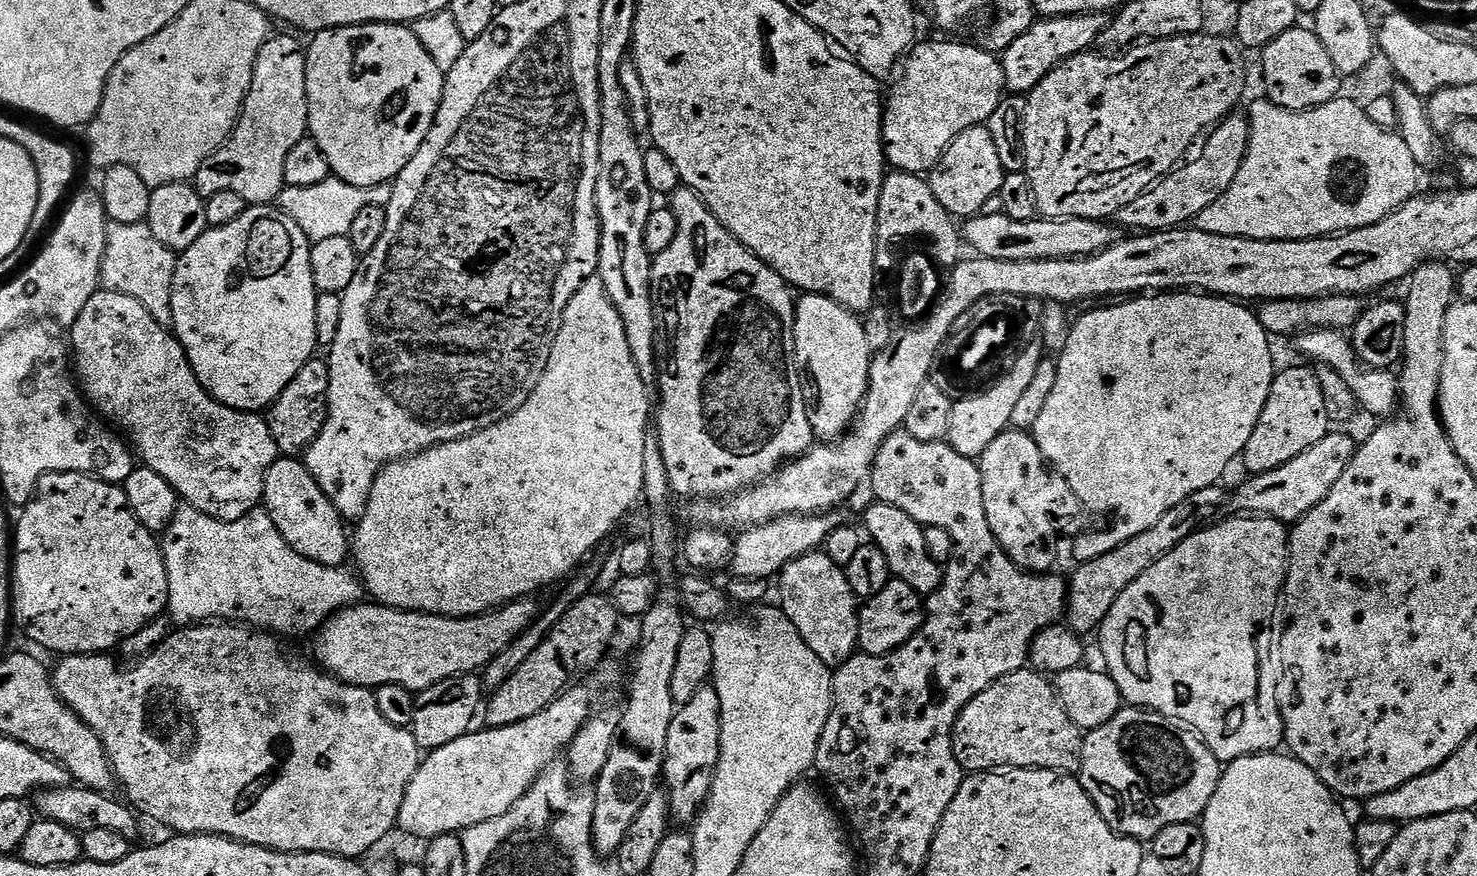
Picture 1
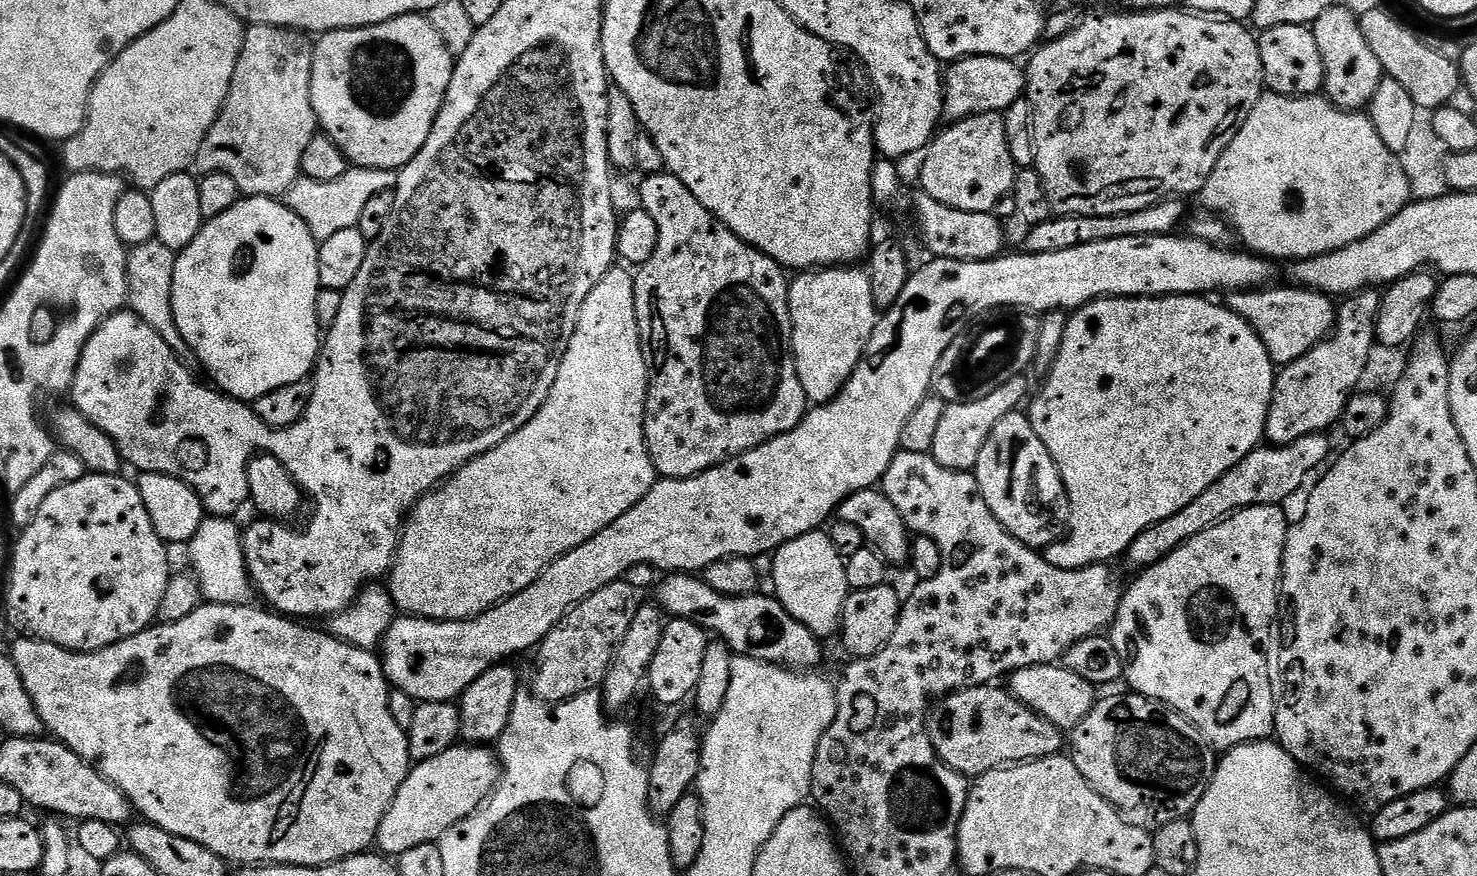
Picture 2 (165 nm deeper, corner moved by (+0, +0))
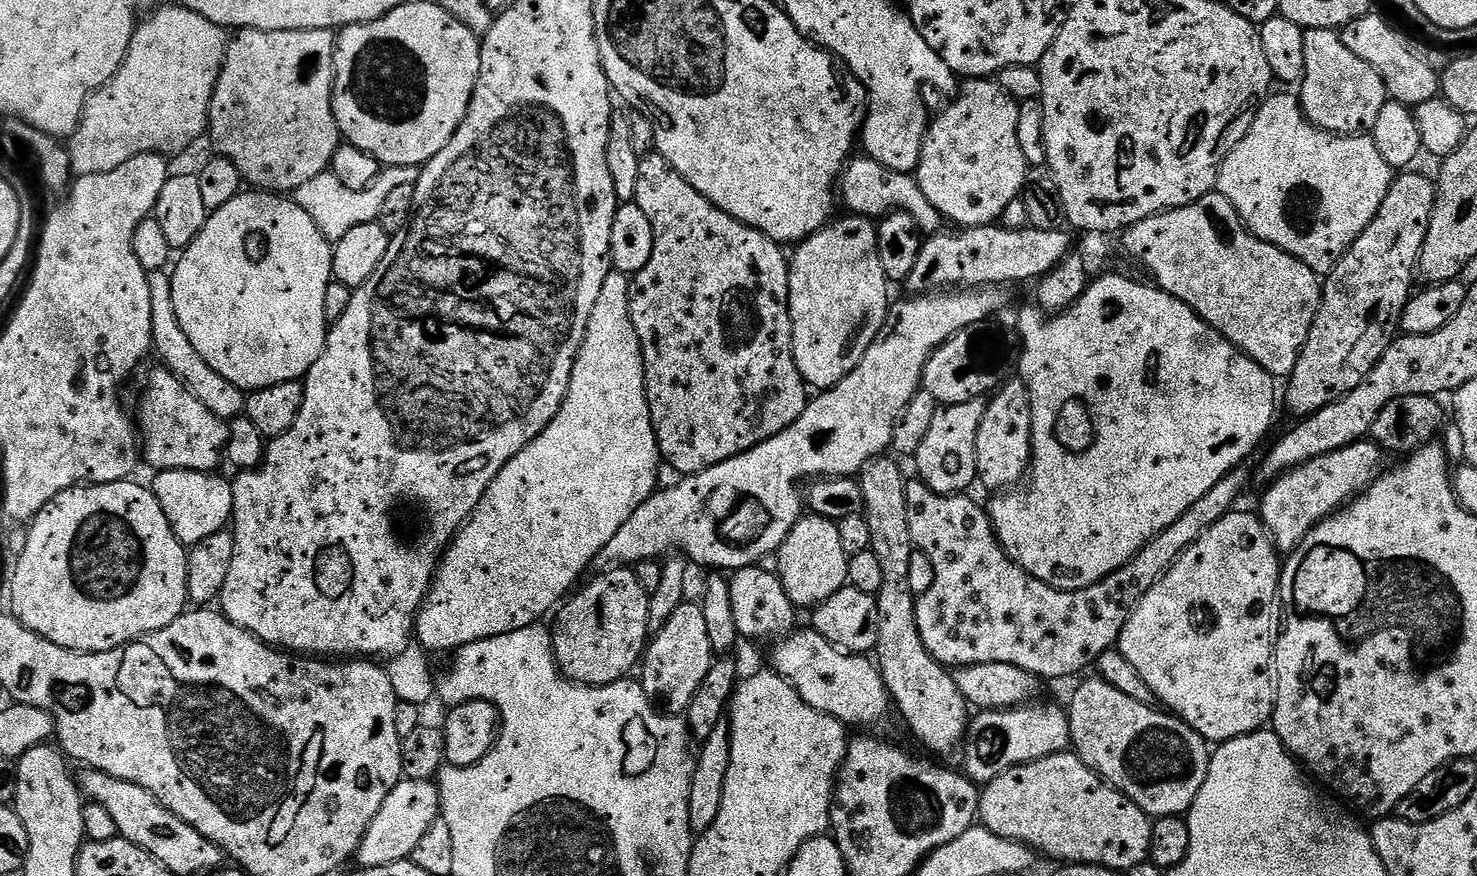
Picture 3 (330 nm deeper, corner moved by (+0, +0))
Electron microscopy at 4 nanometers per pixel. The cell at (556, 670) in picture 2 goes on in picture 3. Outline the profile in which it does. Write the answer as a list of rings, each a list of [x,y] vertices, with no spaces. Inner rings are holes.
[[[616,566],[604,571],[608,572],[594,577],[584,589],[581,587],[555,613],[556,621],[550,624],[556,665],[569,680],[575,680],[578,684],[599,686],[625,679],[631,673],[628,671],[641,663],[650,643],[650,593],[642,590],[642,582],[638,582],[631,567]]]

